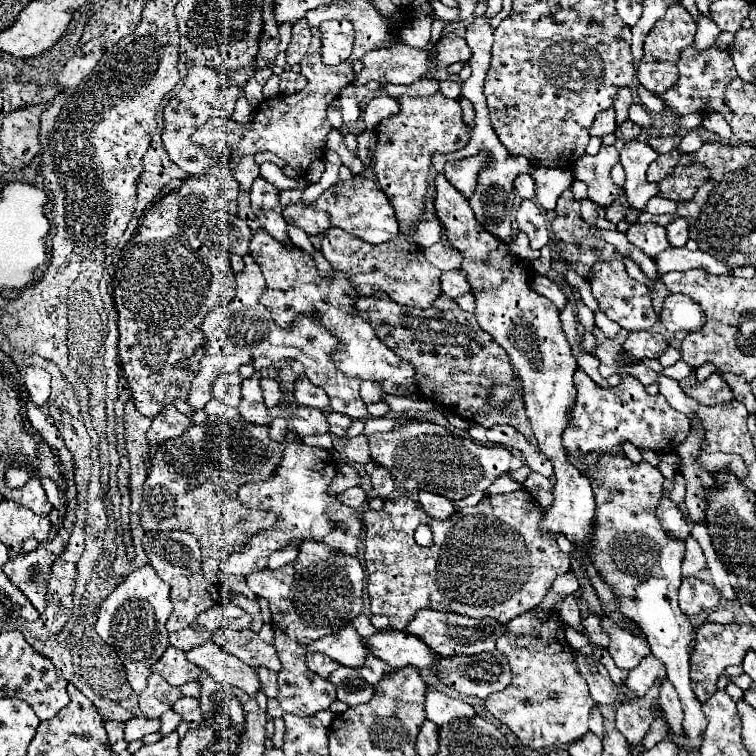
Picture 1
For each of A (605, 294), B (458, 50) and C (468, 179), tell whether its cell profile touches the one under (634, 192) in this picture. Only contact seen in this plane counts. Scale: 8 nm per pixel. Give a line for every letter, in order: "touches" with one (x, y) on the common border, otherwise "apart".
A: apart
B: apart
C: apart

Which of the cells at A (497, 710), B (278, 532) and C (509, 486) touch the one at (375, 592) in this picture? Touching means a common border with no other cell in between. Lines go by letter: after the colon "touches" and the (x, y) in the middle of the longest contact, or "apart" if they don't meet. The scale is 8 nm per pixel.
A: touches (520, 615)
B: touches (362, 531)
C: touches (504, 493)

